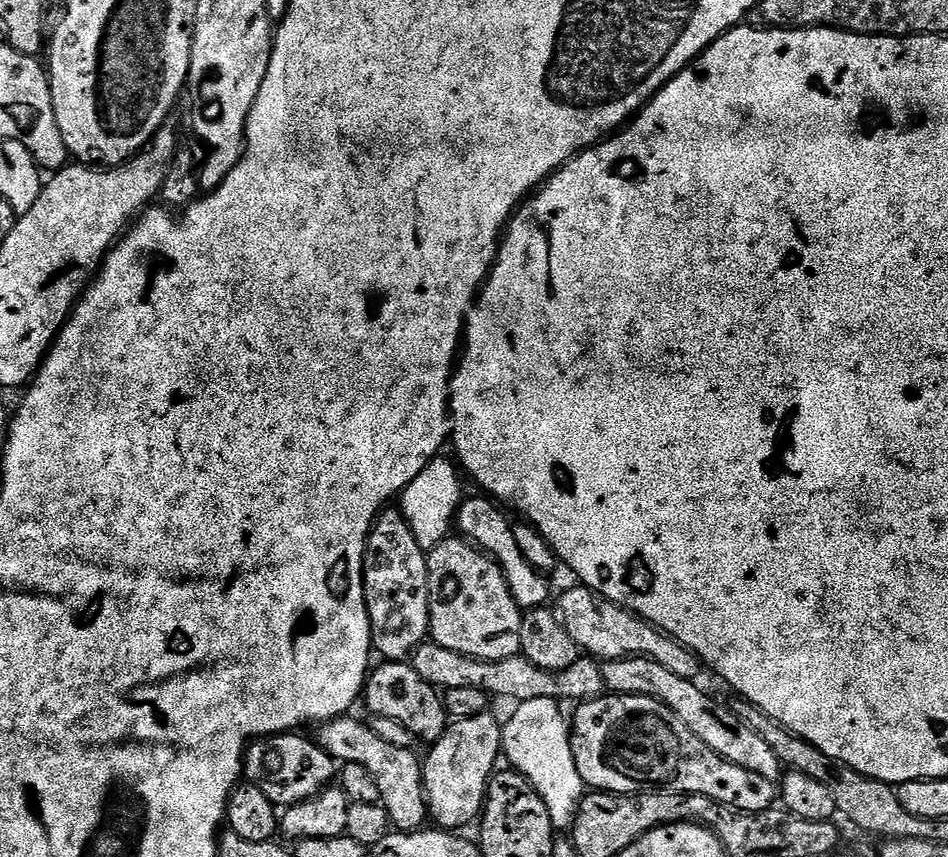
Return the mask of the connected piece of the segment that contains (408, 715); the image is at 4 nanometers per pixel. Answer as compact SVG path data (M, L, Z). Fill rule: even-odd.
M380 662L380 665L369 671L368 679L362 693L363 703L368 703L373 717L386 716L406 726L417 741L434 742L442 738L448 729L450 717L448 707L444 705L443 695L418 670L408 662Z

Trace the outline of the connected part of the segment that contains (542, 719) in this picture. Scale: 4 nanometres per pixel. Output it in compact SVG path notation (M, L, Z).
M530 698L519 701L515 705L512 717L502 724L502 756L509 760L511 767L527 778L534 790L546 802L546 810L550 810L553 829L571 829L572 822L576 818L576 811L580 805L580 799L586 794L584 779L578 774L578 766L574 762L574 750L572 749L572 733L569 721L566 719L566 712L562 709L561 701L550 698Z

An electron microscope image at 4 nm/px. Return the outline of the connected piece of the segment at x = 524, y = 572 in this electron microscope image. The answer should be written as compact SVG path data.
M469 495L461 500L460 508L456 512L456 519L454 521L459 535L467 538L477 548L487 552L489 556L499 561L501 568L504 569L504 577L521 609L531 610L547 605L549 603L548 584L544 581L547 580L545 573L535 568L522 554L522 550L518 548L518 542L514 540L510 520L507 520L500 513L501 505L487 495L479 495Z

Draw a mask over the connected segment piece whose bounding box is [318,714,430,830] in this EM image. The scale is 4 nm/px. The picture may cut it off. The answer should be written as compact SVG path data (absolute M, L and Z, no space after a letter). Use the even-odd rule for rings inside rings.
M355 715L337 716L319 725L318 743L332 759L344 764L362 764L374 774L380 791L379 803L387 808L393 825L400 830L420 830L429 819L428 798L424 794L424 765L412 748L394 746L375 732L371 723L355 720Z

